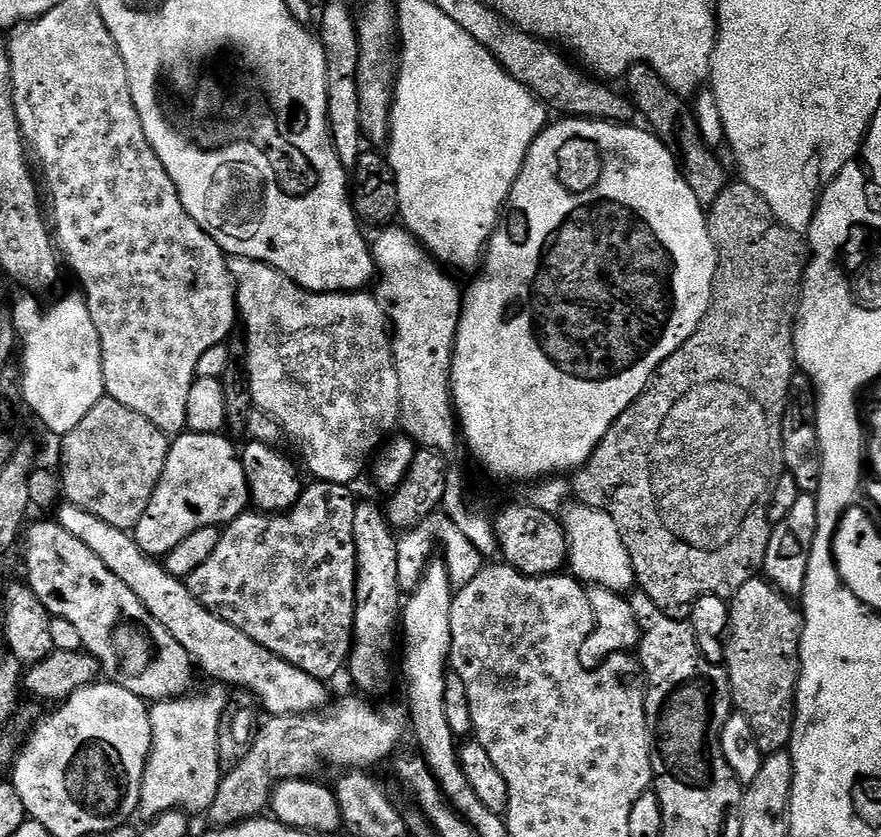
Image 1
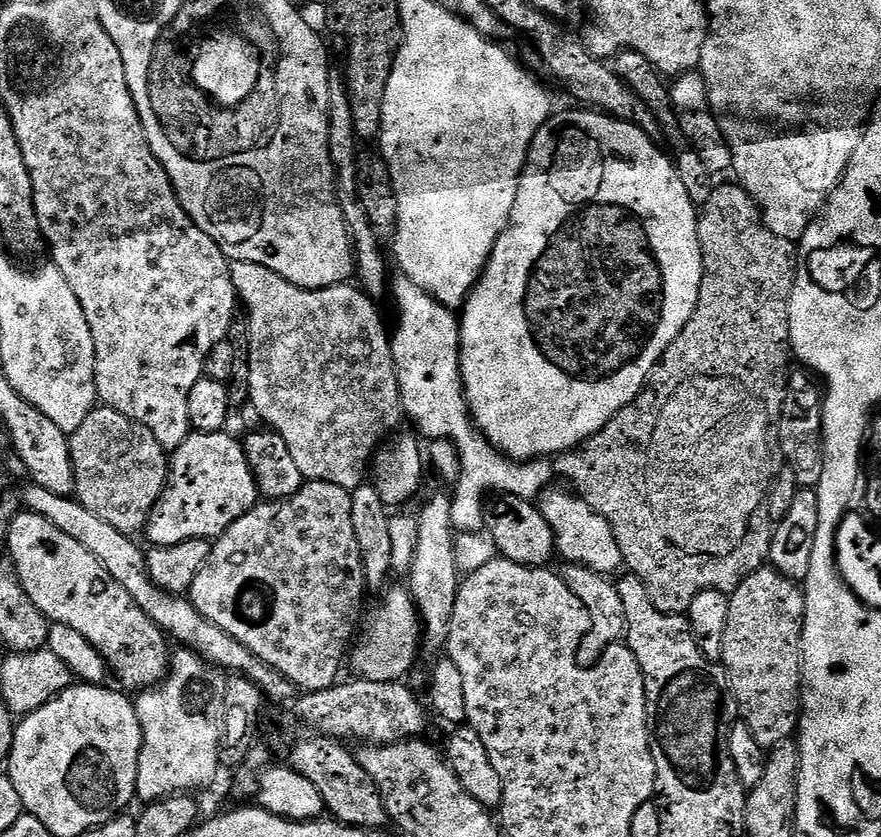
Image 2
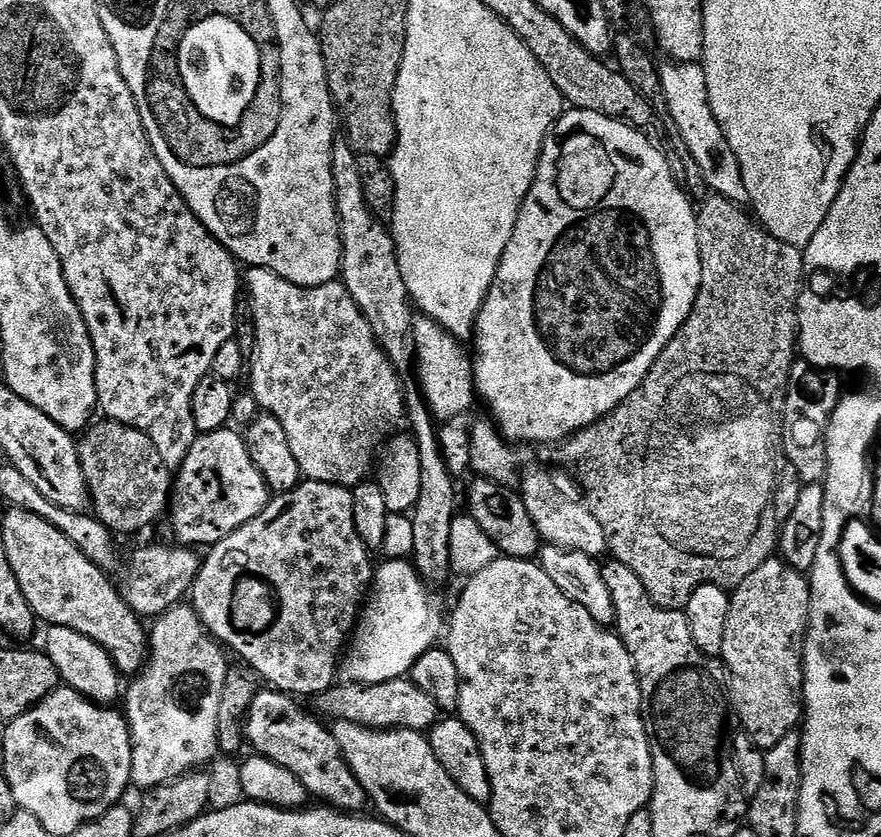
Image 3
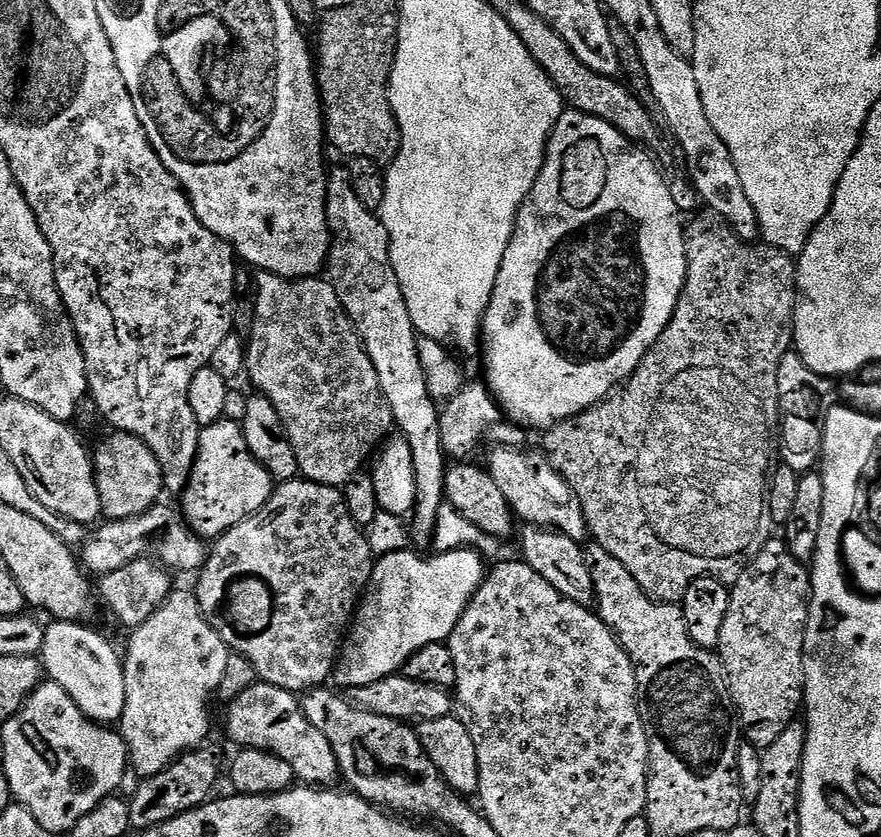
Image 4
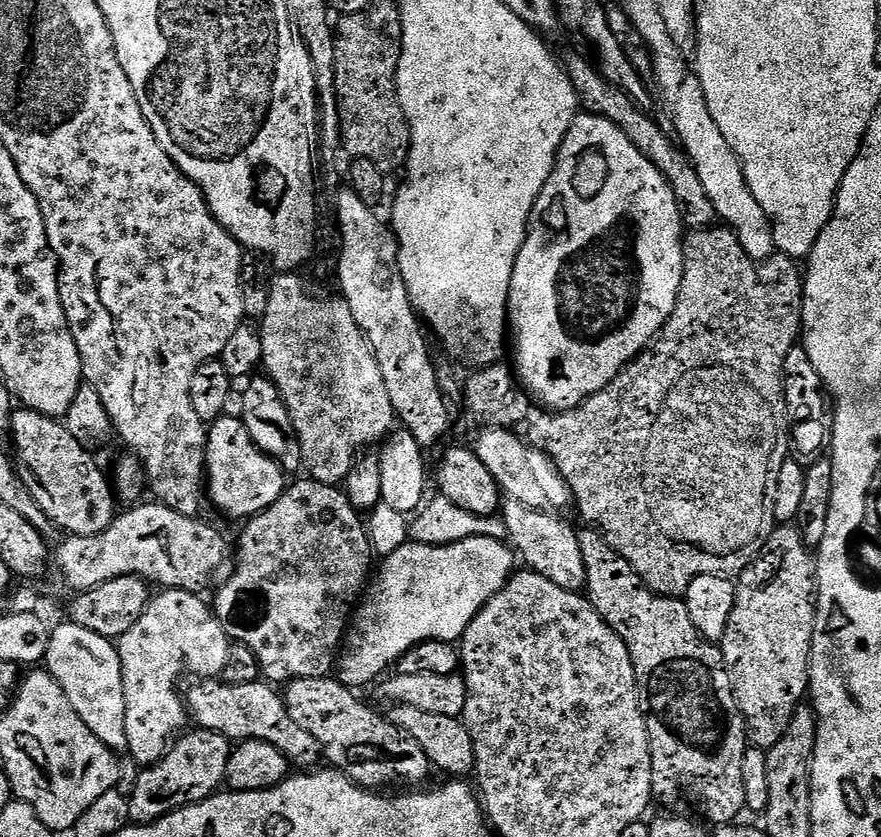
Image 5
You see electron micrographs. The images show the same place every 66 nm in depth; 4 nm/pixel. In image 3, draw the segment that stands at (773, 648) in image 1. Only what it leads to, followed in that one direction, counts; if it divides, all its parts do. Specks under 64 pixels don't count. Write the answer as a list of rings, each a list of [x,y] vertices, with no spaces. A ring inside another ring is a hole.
[[[771,558],[762,562],[744,582],[735,588],[730,597],[729,617],[726,618],[725,638],[722,640],[720,656],[725,666],[728,667],[729,674],[732,675],[730,692],[734,697],[734,716],[735,719],[736,716],[740,719],[739,727],[752,739],[753,743],[760,749],[767,750],[778,746],[778,742],[782,742],[786,734],[797,731],[804,715],[804,638],[808,635],[808,619],[812,613],[812,586],[805,573],[794,570],[785,560]]]

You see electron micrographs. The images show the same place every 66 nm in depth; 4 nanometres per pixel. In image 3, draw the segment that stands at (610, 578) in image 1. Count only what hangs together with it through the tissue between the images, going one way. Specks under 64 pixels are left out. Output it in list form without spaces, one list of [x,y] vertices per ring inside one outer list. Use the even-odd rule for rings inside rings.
[[[536,468],[528,473],[525,471],[519,481],[518,491],[526,502],[526,510],[530,510],[530,518],[534,518],[534,526],[544,544],[553,544],[593,558],[600,558],[600,555],[609,551],[602,524],[594,518],[594,514],[576,492],[577,497],[552,481],[550,469]]]

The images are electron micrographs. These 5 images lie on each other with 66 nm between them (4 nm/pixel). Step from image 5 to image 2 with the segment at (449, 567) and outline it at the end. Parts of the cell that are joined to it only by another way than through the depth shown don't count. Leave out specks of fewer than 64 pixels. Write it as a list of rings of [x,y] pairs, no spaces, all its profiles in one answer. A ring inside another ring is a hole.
[[[407,587],[392,588],[384,596],[384,601],[363,617],[362,627],[354,640],[350,652],[350,668],[361,680],[370,682],[397,682],[405,679],[404,675],[412,668],[416,660],[416,651],[422,648],[422,625],[412,601],[412,593]]]

